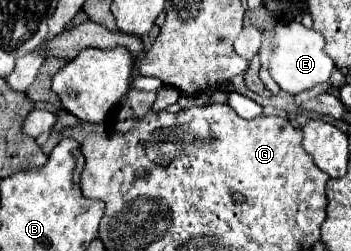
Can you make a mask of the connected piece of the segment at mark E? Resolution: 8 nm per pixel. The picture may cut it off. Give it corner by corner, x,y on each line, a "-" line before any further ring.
301,24
301,34
287,34
287,50
275,50
273,58
271,58
271,76
273,80
281,86
281,90
289,92
289,94
299,94
303,90
309,90
317,84
329,82
329,74
335,68
333,60
327,56
325,52
325,40
319,32
303,28

